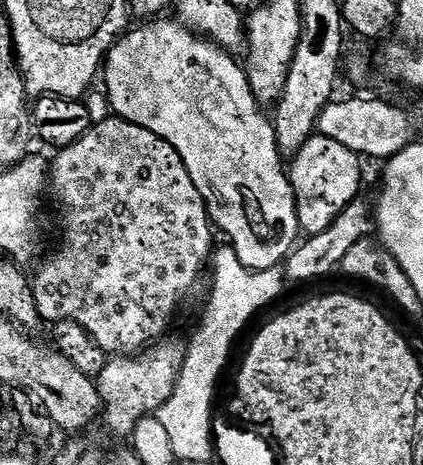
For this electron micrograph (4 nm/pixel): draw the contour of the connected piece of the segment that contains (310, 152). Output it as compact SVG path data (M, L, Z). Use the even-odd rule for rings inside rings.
M319 135L312 136L291 158L290 180L296 196L296 214L305 234L326 231L342 215L343 209L361 196L360 164L362 158L359 153L350 151L350 147L342 147L342 143L334 139Z

